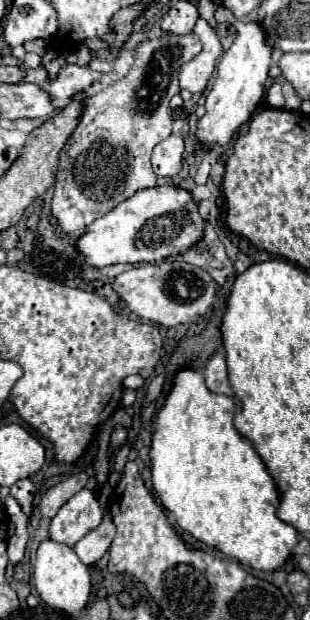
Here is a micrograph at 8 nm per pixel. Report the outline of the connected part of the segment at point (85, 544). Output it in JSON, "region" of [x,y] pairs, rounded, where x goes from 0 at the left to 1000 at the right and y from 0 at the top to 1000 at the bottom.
{"region":[[[339,824],[332,831],[332,840],[319,850],[306,850],[300,856],[287,856],[287,863],[274,863],[261,873],[242,876],[242,892],[255,895],[255,902],[274,908],[274,911],[300,911],[313,908],[339,889],[352,885],[365,866],[371,866],[371,844],[352,831],[352,824]]]}

